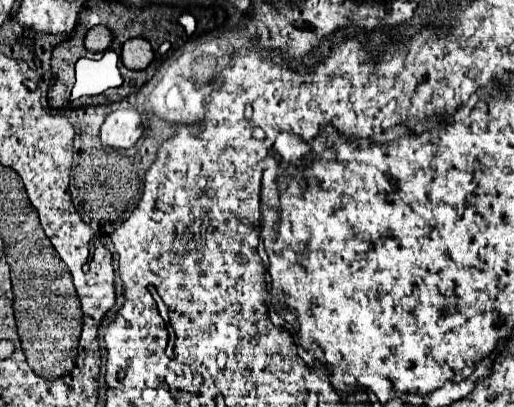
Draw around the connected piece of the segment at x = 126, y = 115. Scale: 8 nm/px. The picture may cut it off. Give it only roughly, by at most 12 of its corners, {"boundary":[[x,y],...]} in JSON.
{"boundary":[[135,108],[107,114],[101,142],[133,148],[143,134]]}

